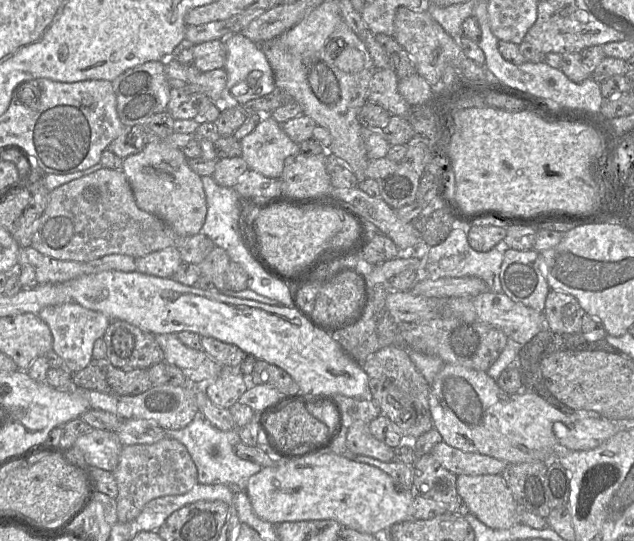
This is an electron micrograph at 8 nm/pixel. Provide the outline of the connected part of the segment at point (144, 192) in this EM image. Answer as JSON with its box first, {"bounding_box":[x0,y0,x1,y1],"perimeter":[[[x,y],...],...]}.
{"bounding_box":[122,139,207,236],"perimeter":[[[150,139],[142,151],[123,159],[122,170],[141,210],[157,216],[181,236],[201,232],[207,214],[206,196],[201,177],[191,170],[182,149],[163,139]]]}

